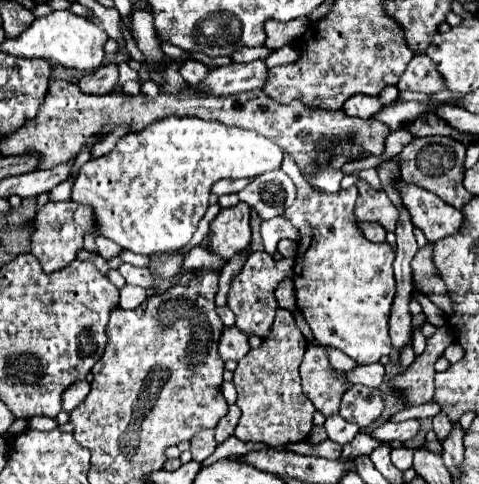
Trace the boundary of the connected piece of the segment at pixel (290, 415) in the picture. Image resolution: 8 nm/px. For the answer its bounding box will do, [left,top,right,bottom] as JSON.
[233,308,315,448]

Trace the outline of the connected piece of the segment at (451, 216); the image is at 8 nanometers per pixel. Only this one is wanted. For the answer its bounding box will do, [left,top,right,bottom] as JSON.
[395,176,463,244]

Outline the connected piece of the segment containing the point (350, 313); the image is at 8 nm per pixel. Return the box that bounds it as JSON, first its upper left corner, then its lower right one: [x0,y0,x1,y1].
[281,151,395,364]

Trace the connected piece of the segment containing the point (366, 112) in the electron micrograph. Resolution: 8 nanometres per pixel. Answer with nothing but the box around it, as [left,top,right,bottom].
[343,94,383,118]

